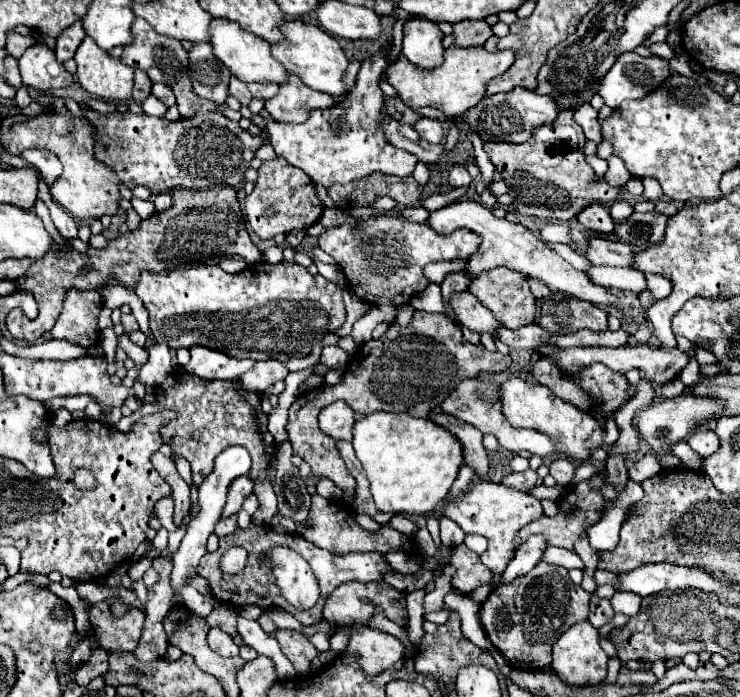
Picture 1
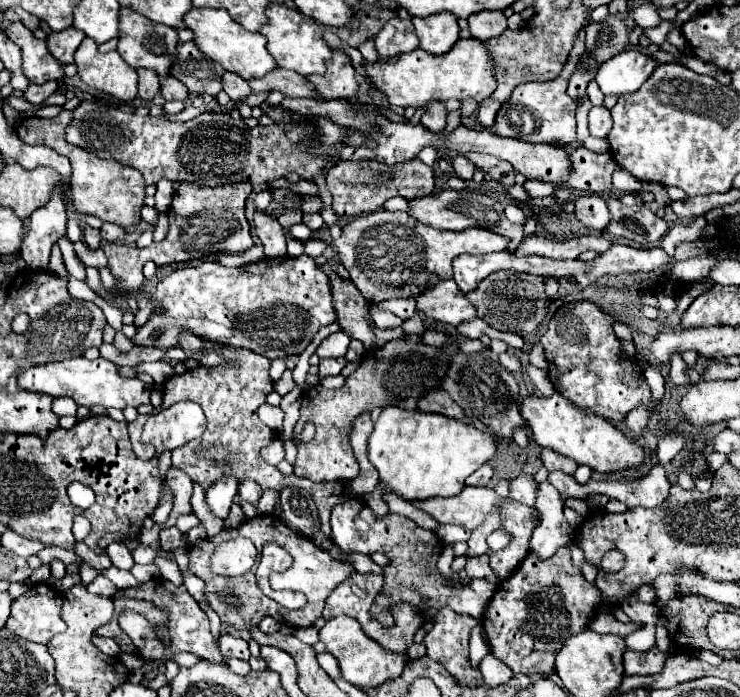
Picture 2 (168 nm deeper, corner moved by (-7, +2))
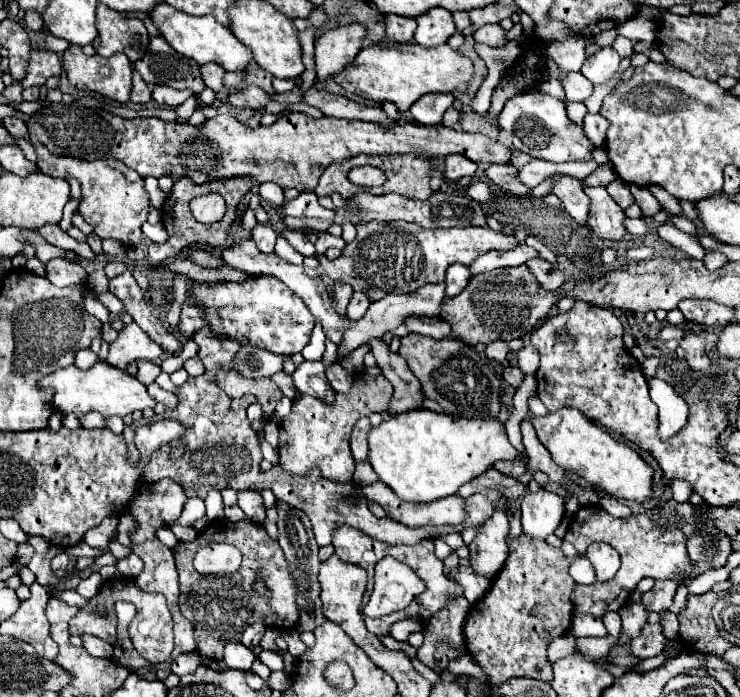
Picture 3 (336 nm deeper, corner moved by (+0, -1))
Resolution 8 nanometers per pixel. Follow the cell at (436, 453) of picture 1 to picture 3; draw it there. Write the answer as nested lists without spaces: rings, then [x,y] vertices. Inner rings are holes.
[[[419,409],[391,415],[369,431],[369,463],[379,481],[389,485],[403,501],[427,503],[449,495],[481,475],[495,461],[515,459],[517,449],[509,443],[505,425],[497,419],[463,419],[447,413]]]

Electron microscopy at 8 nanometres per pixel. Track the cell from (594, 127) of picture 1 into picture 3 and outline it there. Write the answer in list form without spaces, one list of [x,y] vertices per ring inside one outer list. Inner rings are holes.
[[[587,113],[585,119],[583,119],[583,131],[585,131],[587,139],[589,139],[595,147],[603,147],[607,127],[609,127],[609,123],[607,123],[607,119],[601,117],[601,115]]]

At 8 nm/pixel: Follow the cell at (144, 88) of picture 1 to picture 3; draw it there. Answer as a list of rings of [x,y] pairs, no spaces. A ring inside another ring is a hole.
[[[133,71],[133,91],[131,91],[131,101],[133,103],[149,103],[151,101],[151,87],[141,79],[137,71]]]

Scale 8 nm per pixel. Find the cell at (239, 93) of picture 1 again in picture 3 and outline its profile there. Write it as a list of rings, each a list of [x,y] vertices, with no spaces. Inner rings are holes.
[[[207,63],[207,65],[201,65],[201,71],[203,71],[203,81],[207,83],[207,87],[219,93],[223,89],[223,75],[225,75],[223,67],[215,63]]]

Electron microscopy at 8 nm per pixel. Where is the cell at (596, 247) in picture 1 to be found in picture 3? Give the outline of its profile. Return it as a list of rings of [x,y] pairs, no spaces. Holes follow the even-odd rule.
[[[521,243],[511,251],[489,251],[487,255],[481,255],[479,259],[475,259],[475,263],[471,263],[471,273],[485,273],[497,267],[519,267],[535,257],[539,257],[539,253],[533,247]]]

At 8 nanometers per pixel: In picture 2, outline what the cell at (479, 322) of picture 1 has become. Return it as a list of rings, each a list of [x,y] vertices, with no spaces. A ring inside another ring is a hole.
[[[440,280],[426,292],[416,296],[416,312],[424,314],[430,322],[440,324],[460,324],[464,320],[476,318],[474,306],[458,290],[454,280]]]

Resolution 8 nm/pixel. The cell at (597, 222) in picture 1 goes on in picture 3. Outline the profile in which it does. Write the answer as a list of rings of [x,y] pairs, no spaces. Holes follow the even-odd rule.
[[[563,177],[555,183],[553,193],[561,199],[565,211],[579,223],[585,225],[589,219],[589,207],[591,207],[591,199],[585,195],[583,187],[579,185],[579,181],[575,177]]]

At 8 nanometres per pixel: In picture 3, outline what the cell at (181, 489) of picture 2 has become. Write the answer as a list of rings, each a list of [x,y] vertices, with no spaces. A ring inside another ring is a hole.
[[[161,479],[153,483],[151,495],[139,495],[135,503],[131,505],[131,513],[137,517],[139,527],[131,535],[133,545],[141,545],[147,539],[155,539],[155,533],[175,523],[183,511],[183,503],[187,501],[187,495],[179,483],[173,479]]]

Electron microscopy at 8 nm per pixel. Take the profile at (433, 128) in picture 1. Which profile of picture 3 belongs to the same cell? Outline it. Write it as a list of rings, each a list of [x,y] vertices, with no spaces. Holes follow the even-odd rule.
[[[425,95],[423,99],[417,99],[409,111],[421,125],[439,125],[453,99],[453,95]]]

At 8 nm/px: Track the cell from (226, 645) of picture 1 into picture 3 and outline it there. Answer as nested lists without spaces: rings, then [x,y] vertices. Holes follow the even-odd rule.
[[[235,641],[225,643],[225,655],[223,655],[223,661],[225,661],[225,665],[227,665],[229,669],[249,671],[253,659],[255,659],[255,655],[253,655],[251,649],[247,649],[243,643],[235,643]]]

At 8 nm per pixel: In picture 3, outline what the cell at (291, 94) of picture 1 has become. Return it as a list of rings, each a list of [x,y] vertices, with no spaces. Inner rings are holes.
[[[351,23],[345,27],[331,29],[315,41],[315,65],[317,79],[327,81],[353,63],[355,55],[365,45],[365,27]]]

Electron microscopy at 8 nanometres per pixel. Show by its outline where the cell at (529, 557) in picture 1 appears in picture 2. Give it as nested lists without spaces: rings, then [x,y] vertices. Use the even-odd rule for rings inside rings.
[[[550,482],[538,486],[538,496],[534,508],[540,514],[540,522],[534,528],[530,550],[536,552],[542,560],[550,558],[560,546],[572,540],[572,528],[564,518],[564,502],[558,490]]]

